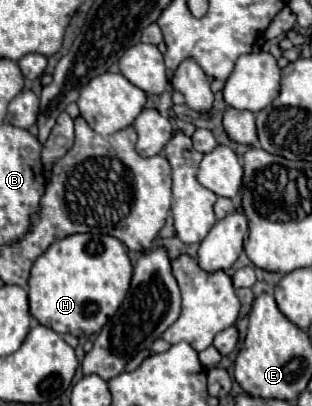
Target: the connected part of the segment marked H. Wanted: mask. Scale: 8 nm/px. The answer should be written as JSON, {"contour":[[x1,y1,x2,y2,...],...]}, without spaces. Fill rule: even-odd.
{"contour":[[77,233,53,243,37,257,29,277,31,315,57,333,87,337,115,315,125,299,133,275,127,247,111,235]]}

